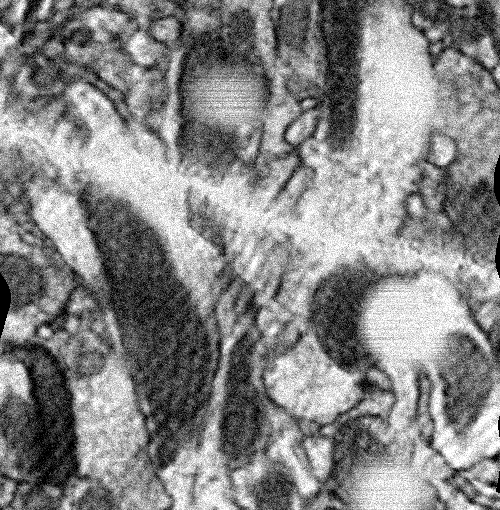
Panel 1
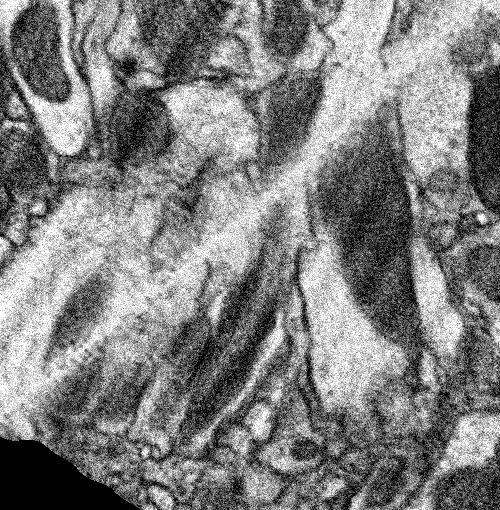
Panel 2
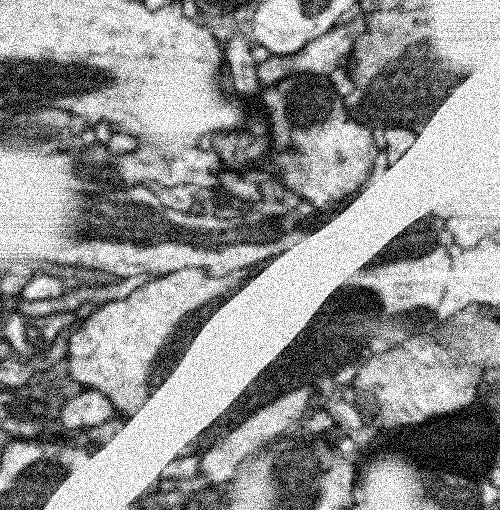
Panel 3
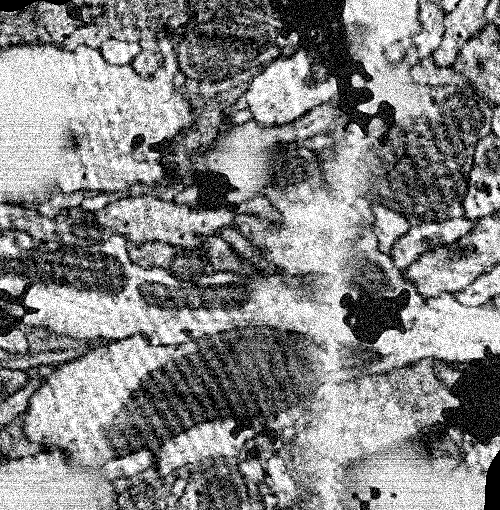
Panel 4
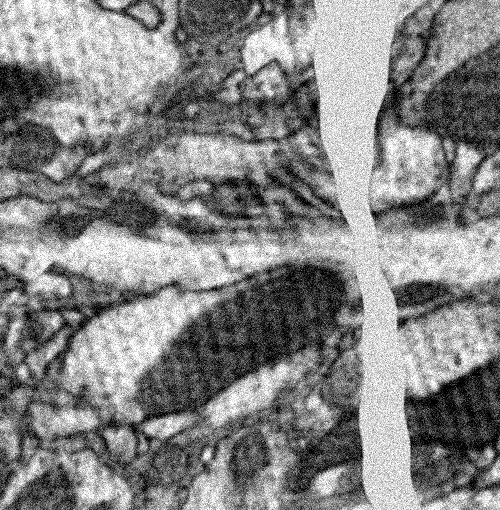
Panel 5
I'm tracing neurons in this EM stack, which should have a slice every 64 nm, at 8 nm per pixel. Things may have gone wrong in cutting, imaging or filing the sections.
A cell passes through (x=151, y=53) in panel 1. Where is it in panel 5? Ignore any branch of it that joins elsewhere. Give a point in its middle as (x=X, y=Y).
(x=46, y=285)

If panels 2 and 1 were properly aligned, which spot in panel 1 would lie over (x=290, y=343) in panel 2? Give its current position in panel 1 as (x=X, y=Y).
(x=149, y=127)

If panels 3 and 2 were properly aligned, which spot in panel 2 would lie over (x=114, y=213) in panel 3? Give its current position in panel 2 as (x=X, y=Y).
(x=230, y=332)

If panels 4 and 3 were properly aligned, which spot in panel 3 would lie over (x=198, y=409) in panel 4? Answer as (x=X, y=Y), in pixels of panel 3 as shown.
(x=266, y=389)

